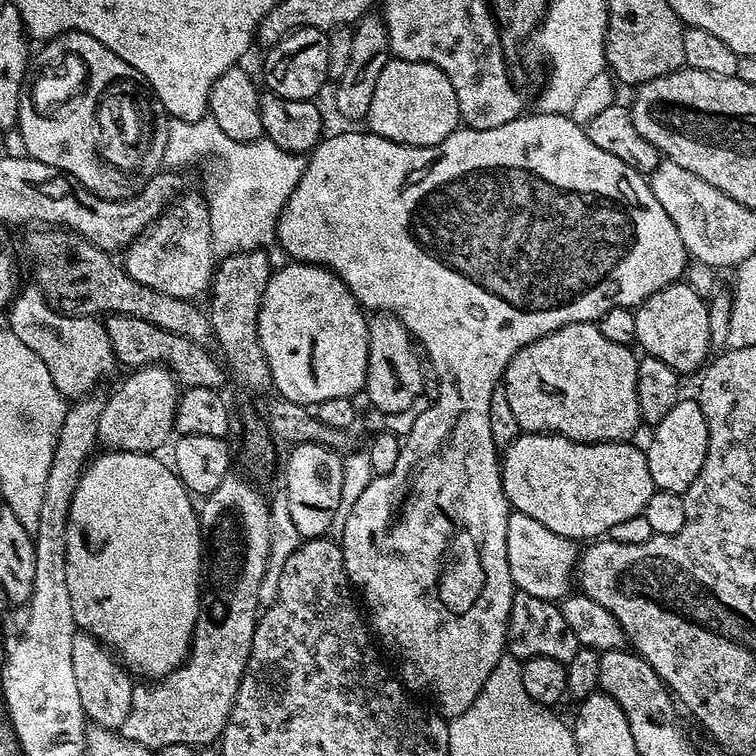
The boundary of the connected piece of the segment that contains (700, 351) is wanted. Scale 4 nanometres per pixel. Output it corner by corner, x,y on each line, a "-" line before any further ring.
677,282
652,293
652,295
647,296
647,298
639,304
635,309
635,313
636,317
634,318
634,323
638,330
636,344
639,345
639,347
644,347
643,351
647,353
647,355
659,358
661,362
666,362
666,366
670,366
677,374
696,371
696,373
699,373
701,369
705,367
706,361
713,351
710,340
708,304
706,303
705,297
694,294
694,290
687,282

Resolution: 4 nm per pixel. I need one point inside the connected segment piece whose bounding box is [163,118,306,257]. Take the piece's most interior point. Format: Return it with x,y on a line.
251,182

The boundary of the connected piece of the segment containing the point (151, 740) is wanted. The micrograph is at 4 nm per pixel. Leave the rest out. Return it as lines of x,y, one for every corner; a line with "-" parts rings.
230,474
208,496
203,497
199,505
200,534
206,538
206,544
212,547
212,565
206,568
206,591
202,596
200,614
196,629
192,632
192,646
188,650
188,659
170,674
159,677
155,682
140,682
133,687
130,714
118,730
130,742
159,750
166,746
188,744
191,746
212,746
220,739
238,686
244,677
246,662
250,658
252,639
261,606
258,590
261,589
263,575
266,574
270,558
271,510
269,497
260,493
248,480
236,474

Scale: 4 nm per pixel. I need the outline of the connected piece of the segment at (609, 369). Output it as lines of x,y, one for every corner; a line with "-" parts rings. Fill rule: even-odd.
589,322
586,324
567,324
562,326
558,330
554,330
550,334
546,334
542,338
538,338
534,342
530,342
522,350
518,350
513,354
512,360
508,364
508,368
504,372
504,378
502,381
502,386
506,390
506,402
510,402
510,410
514,410
514,418
518,418
521,429
525,433
530,432
547,432
549,434
555,434
557,436
564,436
568,440
574,440
578,444
600,444
603,440
623,440
625,442
631,441
633,439
632,435
636,432
636,427
641,427
642,421
640,419
640,411
638,410
638,366
636,361
638,359
637,353
632,353
633,349
626,344
619,344
618,342
609,342
605,336
602,334
602,330
595,323

